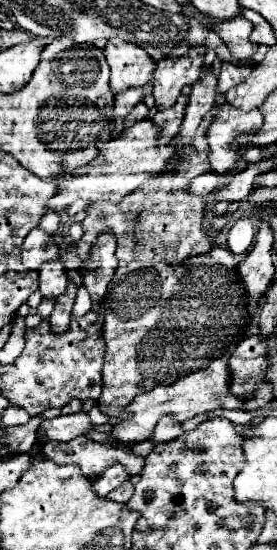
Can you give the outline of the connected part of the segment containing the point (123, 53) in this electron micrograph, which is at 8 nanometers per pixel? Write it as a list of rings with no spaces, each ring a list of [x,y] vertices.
[[[109,39],[103,53],[111,67],[109,87],[113,95],[131,87],[145,87],[151,81],[155,63],[151,63],[151,57],[139,45]]]

